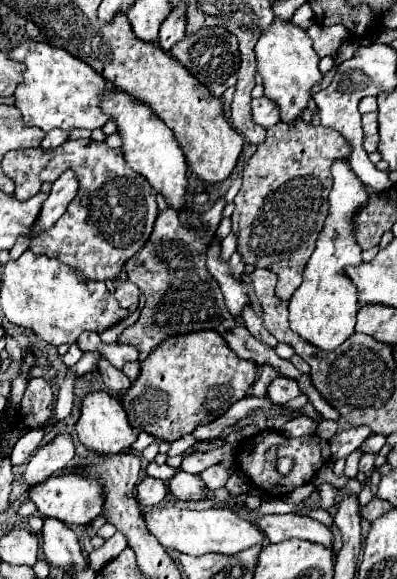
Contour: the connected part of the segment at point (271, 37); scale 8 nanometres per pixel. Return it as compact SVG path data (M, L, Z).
M274 18L272 26L268 26L258 38L254 52L258 60L258 72L264 78L264 96L278 104L282 122L294 124L294 120L302 116L304 108L312 100L310 88L322 80L322 74L318 70L320 58L312 48L310 36L304 28L296 26L294 22Z

